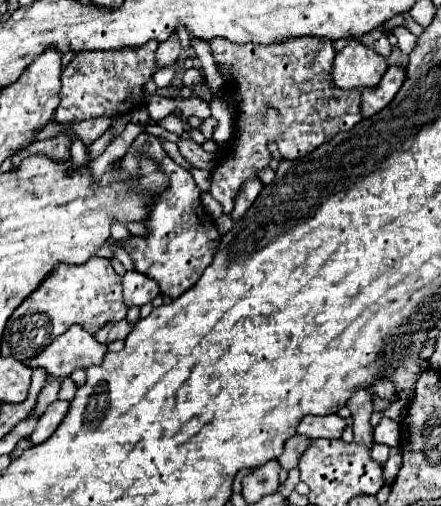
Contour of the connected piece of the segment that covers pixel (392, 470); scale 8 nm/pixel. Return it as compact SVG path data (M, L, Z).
M395 447L395 449L391 449L389 459L387 459L387 461L385 461L385 465L383 465L385 485L391 485L391 483L393 483L393 479L397 477L399 467L401 467L401 449L399 449L399 447Z

